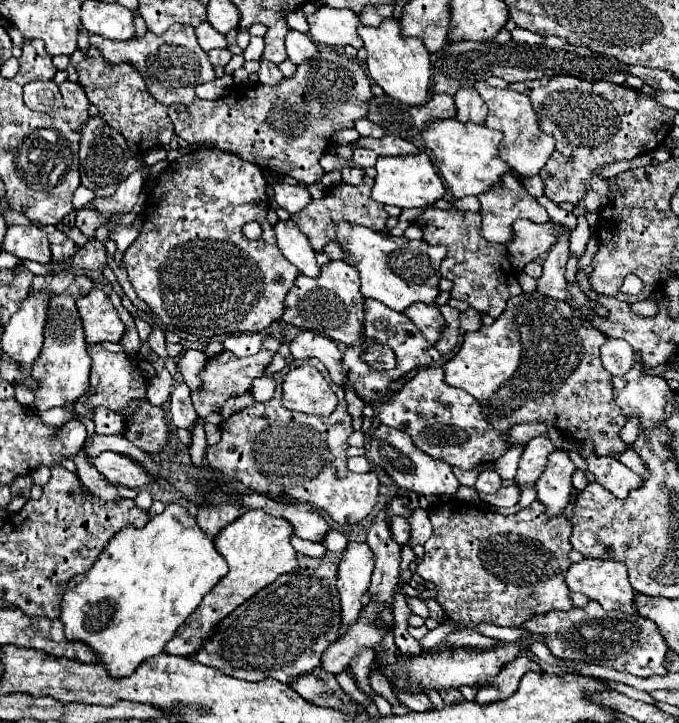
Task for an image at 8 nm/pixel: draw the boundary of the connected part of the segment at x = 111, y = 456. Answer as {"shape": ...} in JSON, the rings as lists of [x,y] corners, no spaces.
{"shape":[[[105,451],[97,457],[89,457],[91,463],[111,481],[111,483],[123,483],[125,487],[131,489],[141,489],[151,485],[151,477],[147,477],[147,473],[143,473],[143,469],[139,469],[139,465],[135,465],[135,461],[131,461],[131,457],[123,457],[121,453],[111,453]]]}

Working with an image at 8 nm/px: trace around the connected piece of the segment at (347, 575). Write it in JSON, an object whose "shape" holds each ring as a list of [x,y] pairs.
{"shape":[[[351,541],[345,551],[341,553],[341,563],[339,563],[339,573],[337,573],[337,589],[341,595],[341,633],[345,633],[345,629],[357,619],[359,611],[361,611],[361,597],[367,593],[367,585],[371,583],[371,569],[375,567],[373,563],[373,555],[367,543],[357,543]]]}

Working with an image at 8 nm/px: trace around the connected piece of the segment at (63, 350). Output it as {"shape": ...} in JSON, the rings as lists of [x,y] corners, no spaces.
{"shape":[[[73,281],[67,291],[49,299],[47,325],[45,325],[45,343],[39,359],[33,365],[33,377],[41,381],[35,391],[35,409],[47,411],[53,407],[61,407],[67,401],[75,401],[89,389],[89,373],[91,373],[91,357],[87,353],[85,333],[81,327],[81,317],[75,301],[83,295],[83,289],[77,281]]]}

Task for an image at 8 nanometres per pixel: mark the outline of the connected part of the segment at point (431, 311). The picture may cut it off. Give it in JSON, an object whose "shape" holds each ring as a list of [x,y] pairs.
{"shape":[[[415,303],[415,305],[405,309],[405,315],[421,329],[421,333],[425,335],[427,341],[431,341],[431,345],[435,345],[439,341],[441,327],[443,327],[443,317],[441,317],[441,313],[435,305]]]}

